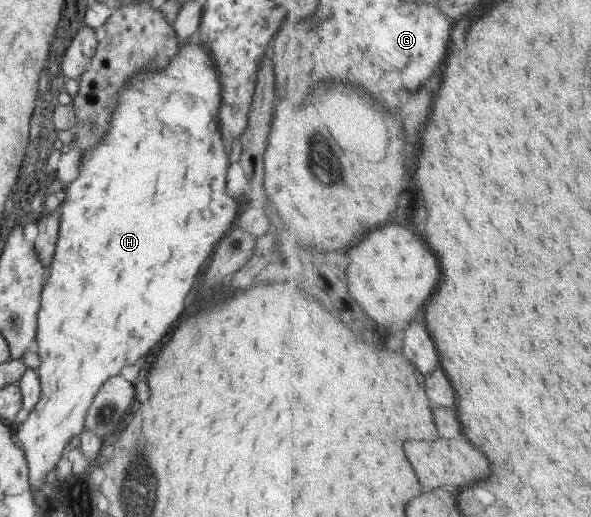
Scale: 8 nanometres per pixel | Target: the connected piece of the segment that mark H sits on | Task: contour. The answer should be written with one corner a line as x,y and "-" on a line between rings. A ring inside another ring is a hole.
194,32
186,46
178,50
174,60
168,64
166,70
154,72
147,69
140,75
136,74
123,88
124,92
118,94
116,108
112,112
112,122
108,134
102,138
102,142
88,152
88,158
80,162
76,180
70,184
66,190
66,200
60,208
59,225
57,228
57,239
52,262
48,266
46,278
39,298
39,309
35,318
36,354
39,364
35,368
39,378
39,397
32,410
28,413
24,422
18,424
16,429
16,440
20,442
27,462
27,481
29,487
35,495
41,494
45,490
44,478
50,470
54,469
56,462
60,460
62,450
66,448
69,440
78,436
83,429
87,408
90,406
94,395
99,391
100,386
110,378
120,372
120,368
138,362
148,350
152,350
160,338
168,332
172,326
174,318
180,314
184,298
188,296
198,270
210,256
214,244
222,238
230,224
234,222
236,216
236,201
226,196
226,171
229,165
228,149
226,148
221,134
218,132
216,124
216,110
220,104
220,94
218,94
218,82
216,82
215,70
212,70
212,62
209,53
204,52
202,46
196,44
199,39
198,32

